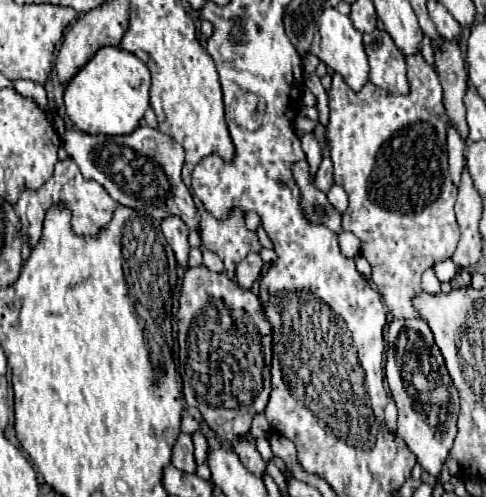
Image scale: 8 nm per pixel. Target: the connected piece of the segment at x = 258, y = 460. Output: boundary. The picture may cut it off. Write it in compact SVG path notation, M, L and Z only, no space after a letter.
M238 438L234 440L234 452L238 454L240 462L256 476L262 476L266 472L266 462L262 460L260 452L256 450L254 442L250 438Z

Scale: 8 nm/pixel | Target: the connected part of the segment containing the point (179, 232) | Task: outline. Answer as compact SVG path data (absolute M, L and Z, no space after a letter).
M164 218L162 220L162 232L176 254L178 266L186 266L188 264L188 250L190 250L188 226L182 222L182 218Z

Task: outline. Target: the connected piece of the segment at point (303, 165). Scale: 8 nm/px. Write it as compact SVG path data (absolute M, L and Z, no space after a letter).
M296 162L292 166L294 178L300 186L300 206L310 222L322 224L332 232L342 232L342 214L328 202L326 194L314 186L314 176L310 174L308 162Z

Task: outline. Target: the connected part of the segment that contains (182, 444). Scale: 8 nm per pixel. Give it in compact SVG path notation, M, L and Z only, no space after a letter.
M180 434L178 440L174 442L172 448L172 464L178 470L184 472L196 472L196 462L194 462L194 446L192 446L192 436L190 434Z

